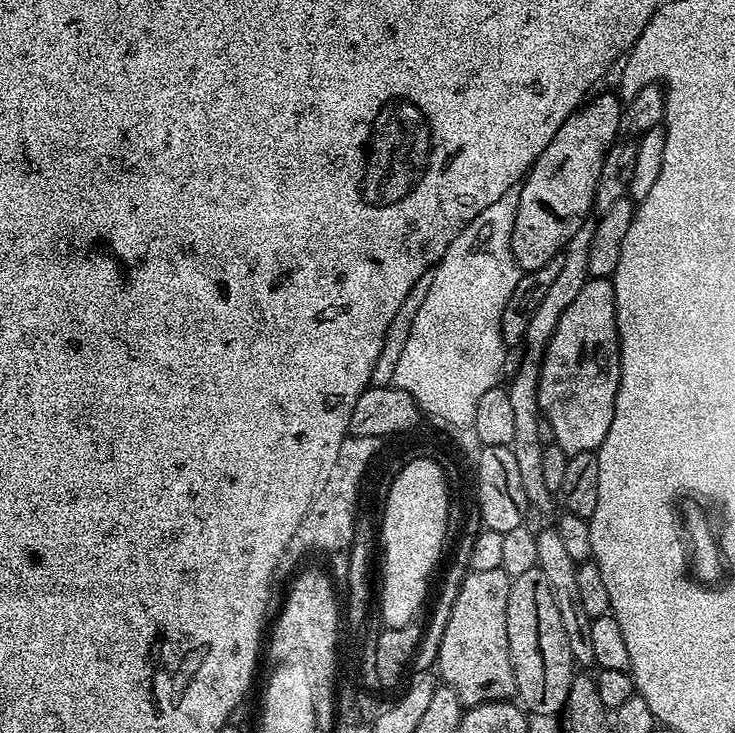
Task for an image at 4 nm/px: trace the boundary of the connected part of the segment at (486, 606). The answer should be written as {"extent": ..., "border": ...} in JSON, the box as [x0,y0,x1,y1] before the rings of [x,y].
{"extent":[435,570,516,706],"border":[[[471,570],[467,573],[454,599],[452,613],[442,634],[435,667],[438,676],[447,687],[452,688],[466,706],[485,704],[495,700],[511,701],[516,696],[514,666],[510,662],[510,650],[506,638],[506,602],[510,598],[513,577],[498,570]]]}

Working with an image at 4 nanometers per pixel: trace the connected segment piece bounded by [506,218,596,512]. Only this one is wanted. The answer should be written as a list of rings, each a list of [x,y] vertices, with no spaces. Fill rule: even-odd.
[[[589,218],[584,221],[584,225],[570,238],[568,247],[564,249],[562,255],[562,271],[554,278],[554,283],[550,285],[550,290],[542,294],[542,302],[538,302],[538,310],[530,318],[530,326],[526,326],[526,334],[522,351],[524,357],[520,360],[520,365],[516,368],[516,373],[507,381],[506,387],[510,394],[510,403],[514,409],[514,442],[511,450],[514,459],[518,462],[518,471],[522,478],[522,490],[526,490],[526,498],[533,509],[540,512],[548,512],[552,508],[554,494],[546,490],[546,482],[542,475],[542,444],[538,435],[538,420],[542,416],[540,403],[538,402],[538,382],[540,381],[540,363],[544,361],[544,352],[548,349],[550,338],[558,326],[558,318],[566,312],[566,306],[574,302],[574,297],[586,286],[589,280],[588,263],[590,262],[590,238],[594,238],[596,220]]]

